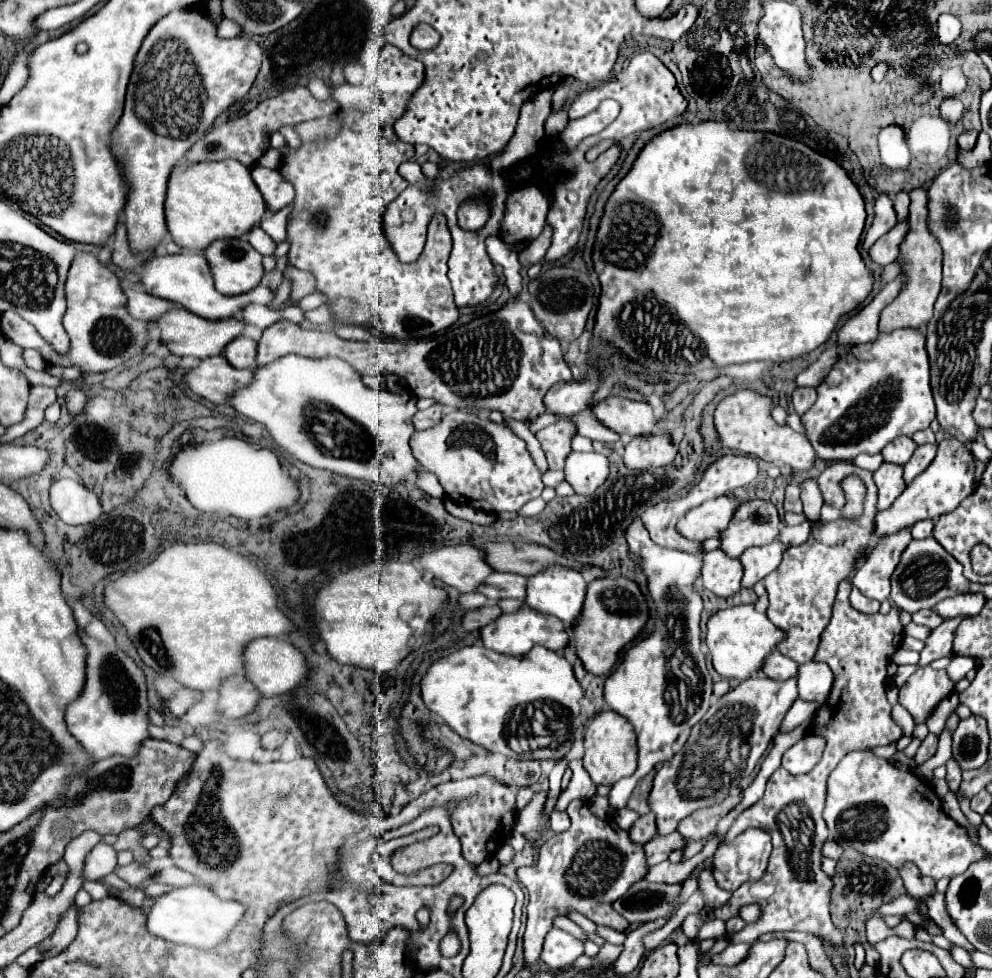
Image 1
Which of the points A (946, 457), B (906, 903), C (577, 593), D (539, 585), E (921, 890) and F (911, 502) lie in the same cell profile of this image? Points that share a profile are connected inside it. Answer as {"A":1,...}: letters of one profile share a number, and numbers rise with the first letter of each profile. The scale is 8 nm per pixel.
{"A":1,"B":2,"C":3,"D":3,"E":4,"F":1}

